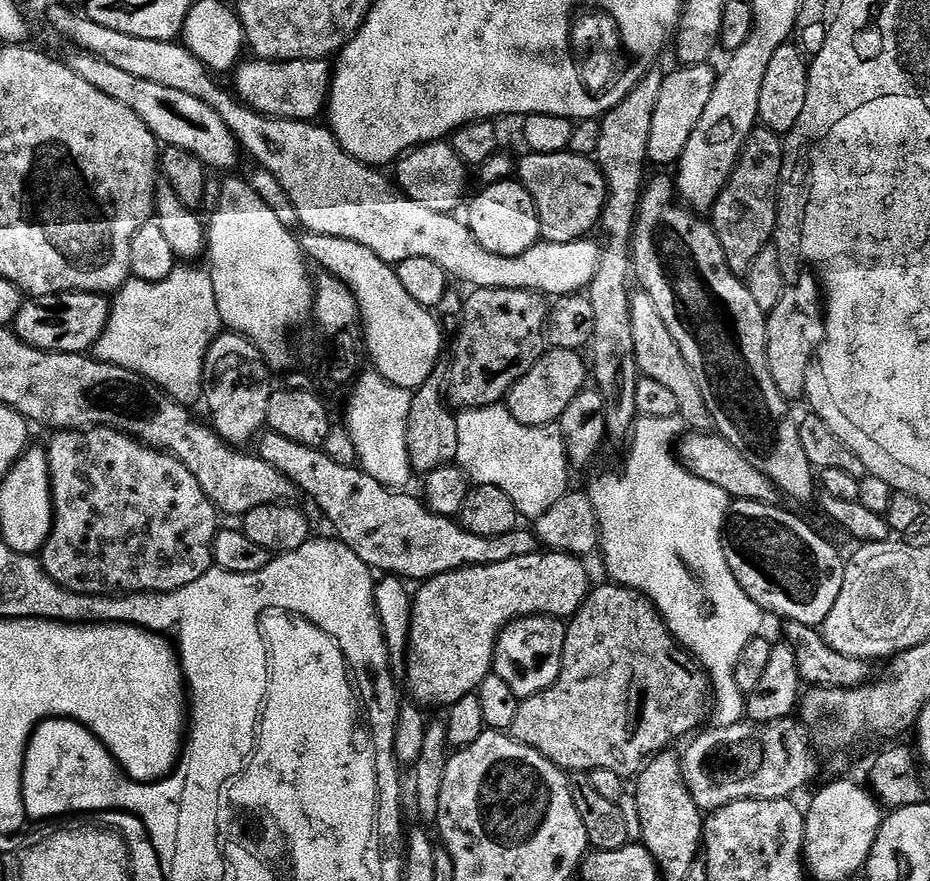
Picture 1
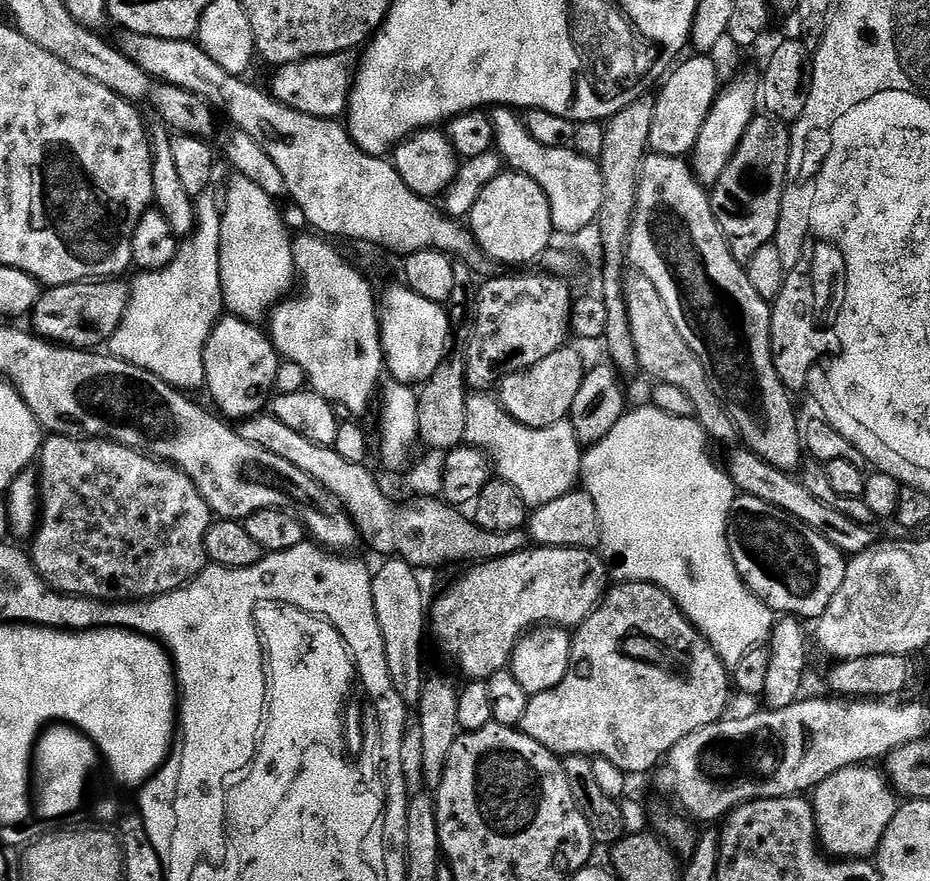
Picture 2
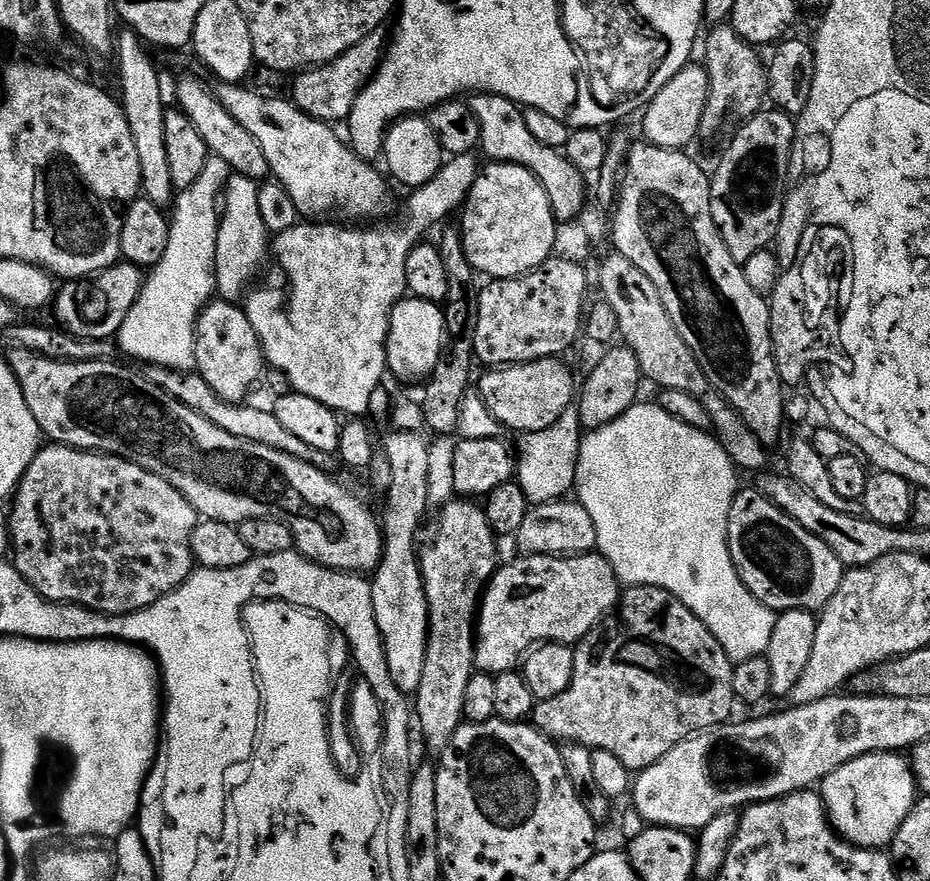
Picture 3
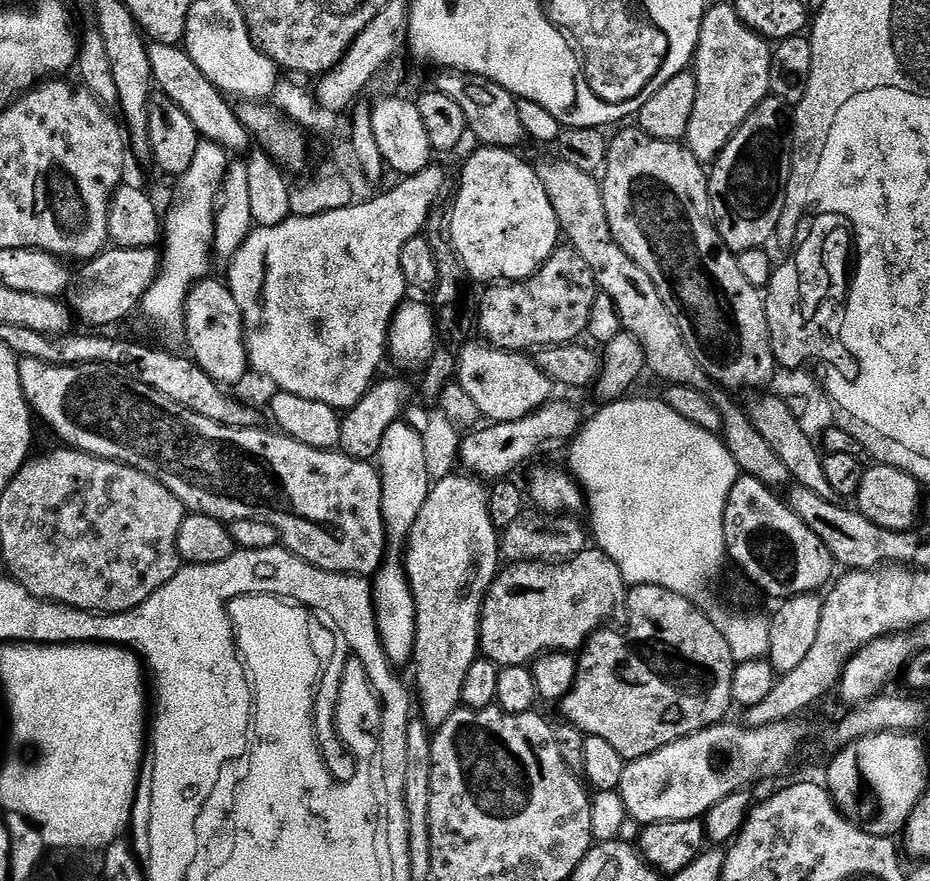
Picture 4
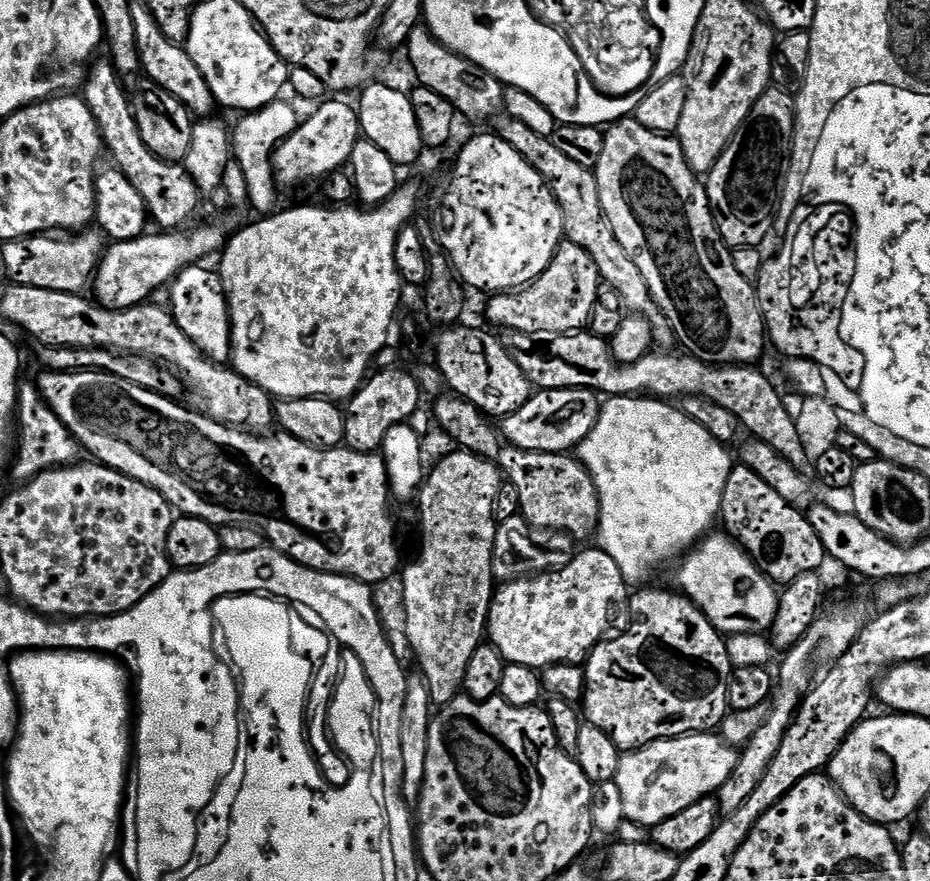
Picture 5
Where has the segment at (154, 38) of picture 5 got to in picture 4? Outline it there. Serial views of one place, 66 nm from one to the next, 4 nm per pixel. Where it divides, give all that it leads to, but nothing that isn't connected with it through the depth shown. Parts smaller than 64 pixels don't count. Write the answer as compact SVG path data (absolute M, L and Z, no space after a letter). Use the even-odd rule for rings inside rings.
M152 42L148 46L148 54L155 87L190 118L203 139L221 145L232 154L245 153L251 147L251 133L242 126L233 105L226 102L223 91L209 78L208 73L201 70L187 50L175 44Z

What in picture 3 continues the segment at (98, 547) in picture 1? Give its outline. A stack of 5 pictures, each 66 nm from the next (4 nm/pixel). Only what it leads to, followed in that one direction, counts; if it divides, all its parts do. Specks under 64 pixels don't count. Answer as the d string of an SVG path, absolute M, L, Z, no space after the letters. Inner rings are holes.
M49 443L30 462L11 504L8 528L16 551L16 568L38 595L55 604L81 604L105 616L125 616L158 602L158 598L182 586L194 571L190 534L198 523L196 508L166 478L129 460L126 460L126 504L60 504L60 444Z

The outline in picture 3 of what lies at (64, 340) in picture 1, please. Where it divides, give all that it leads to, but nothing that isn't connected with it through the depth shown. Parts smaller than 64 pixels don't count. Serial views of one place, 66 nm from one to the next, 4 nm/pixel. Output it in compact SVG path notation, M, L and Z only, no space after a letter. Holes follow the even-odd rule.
M117 262L91 278L67 281L54 297L55 323L81 340L112 340L140 297L141 283L141 269L127 262Z

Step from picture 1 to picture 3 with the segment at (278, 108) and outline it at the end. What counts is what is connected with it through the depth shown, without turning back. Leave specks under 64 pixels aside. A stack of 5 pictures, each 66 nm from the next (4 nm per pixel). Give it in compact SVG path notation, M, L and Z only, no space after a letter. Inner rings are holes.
M383 31L371 32L362 42L358 42L352 48L347 48L338 58L334 58L328 64L313 66L301 71L295 77L292 84L290 99L300 111L307 116L313 116L316 120L322 120L326 124L335 125L336 120L347 121L352 113L352 107L356 104L358 94L364 89L365 84L372 78L386 51L386 36Z

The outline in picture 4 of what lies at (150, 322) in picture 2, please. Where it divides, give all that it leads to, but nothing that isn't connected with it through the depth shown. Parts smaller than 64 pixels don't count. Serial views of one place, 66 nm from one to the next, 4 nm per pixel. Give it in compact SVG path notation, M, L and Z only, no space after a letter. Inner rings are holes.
M201 139L198 150L194 150L193 161L178 178L177 184L180 185L176 188L176 205L166 212L162 220L160 273L142 301L142 312L164 332L184 332L186 301L194 286L207 277L204 275L208 272L208 259L213 259L216 242L216 210L229 163L227 149L213 141Z

